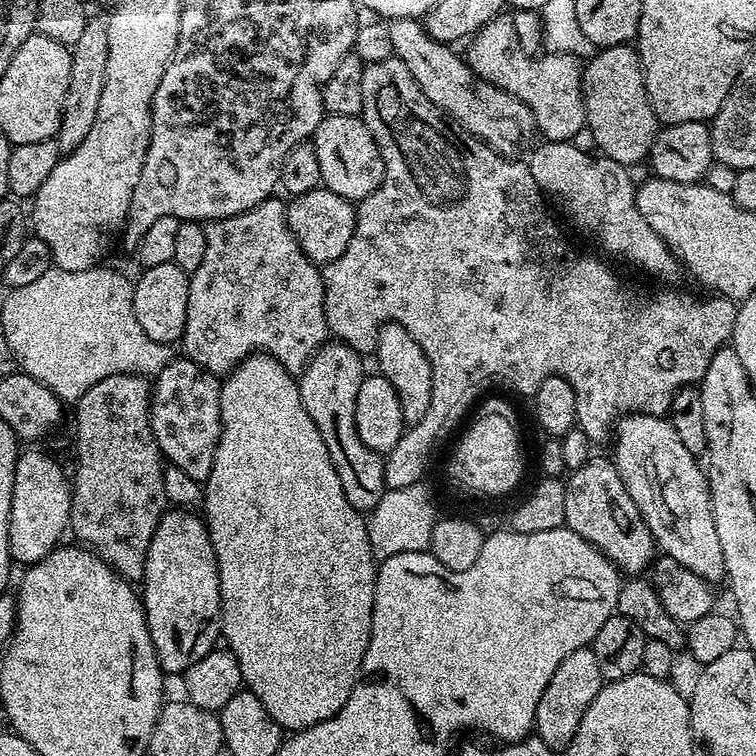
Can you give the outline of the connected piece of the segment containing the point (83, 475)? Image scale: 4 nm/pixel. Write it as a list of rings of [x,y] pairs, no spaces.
[[[117,374],[94,382],[74,404],[76,473],[70,476],[70,532],[129,582],[143,581],[146,550],[166,511],[166,464],[152,433],[149,399],[150,384],[143,375]]]

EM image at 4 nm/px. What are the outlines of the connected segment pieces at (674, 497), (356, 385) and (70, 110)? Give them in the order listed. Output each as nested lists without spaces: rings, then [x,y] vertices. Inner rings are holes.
[[[643,414],[622,416],[616,421],[615,440],[611,459],[626,490],[630,490],[630,498],[634,498],[644,515],[657,549],[674,558],[674,562],[682,562],[686,570],[694,570],[709,585],[716,586],[719,580],[721,583],[726,573],[722,542],[718,542],[718,530],[714,526],[708,478],[701,461],[682,446],[671,419]]]
[[[326,342],[308,359],[308,364],[299,373],[298,383],[302,406],[306,406],[306,414],[314,418],[314,426],[318,426],[318,434],[322,434],[322,442],[326,442],[326,450],[330,450],[330,462],[334,470],[338,470],[338,478],[342,482],[342,490],[350,502],[361,514],[371,513],[385,494],[384,462],[385,457],[379,452],[370,450],[362,438],[358,438],[358,426],[354,422],[354,410],[358,402],[358,390],[362,386],[366,369],[361,353],[343,342]]]
[[[89,19],[82,38],[71,45],[70,86],[66,86],[66,98],[62,106],[60,128],[56,131],[55,142],[61,153],[67,154],[82,146],[82,138],[90,134],[94,118],[98,118],[98,102],[102,102],[102,86],[106,82],[106,58],[108,57],[108,29],[103,19]]]

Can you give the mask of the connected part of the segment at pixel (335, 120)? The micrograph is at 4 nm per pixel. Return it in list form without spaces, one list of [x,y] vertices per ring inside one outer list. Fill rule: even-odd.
[[[325,115],[310,137],[318,154],[320,182],[334,194],[359,202],[374,194],[384,177],[382,154],[360,116]]]

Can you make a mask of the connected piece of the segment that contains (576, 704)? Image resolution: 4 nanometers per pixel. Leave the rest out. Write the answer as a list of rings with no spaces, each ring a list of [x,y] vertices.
[[[591,647],[574,650],[574,654],[566,654],[554,670],[554,678],[550,678],[546,690],[542,690],[542,698],[538,698],[536,711],[535,735],[546,745],[553,754],[563,753],[574,738],[574,730],[578,730],[578,722],[582,722],[582,714],[586,714],[586,706],[594,702],[598,690],[603,688],[606,681],[598,670],[598,661],[594,659]]]

